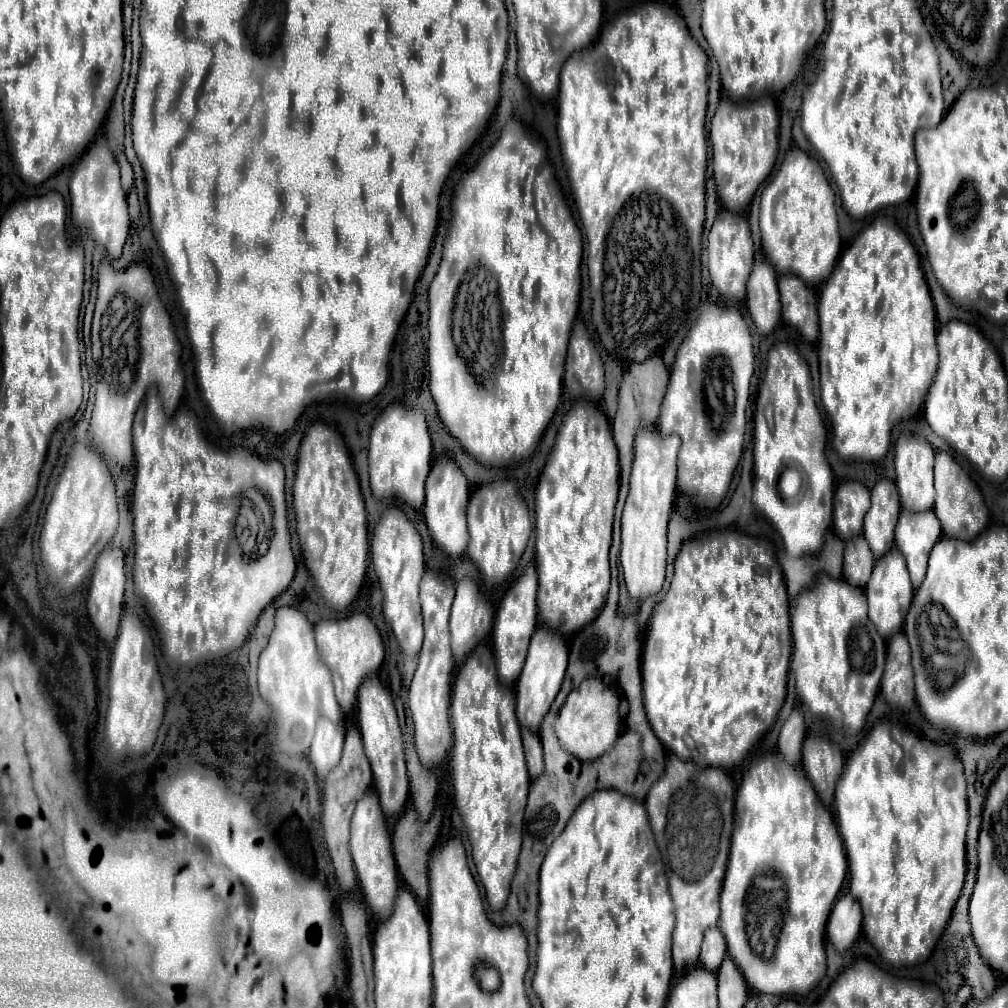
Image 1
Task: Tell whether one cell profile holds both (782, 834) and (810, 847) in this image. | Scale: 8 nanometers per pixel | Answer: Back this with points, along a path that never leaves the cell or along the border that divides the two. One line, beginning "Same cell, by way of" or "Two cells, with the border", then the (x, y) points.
Same cell, by way of (786, 848)

